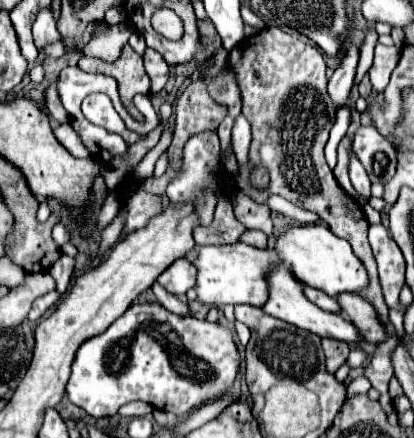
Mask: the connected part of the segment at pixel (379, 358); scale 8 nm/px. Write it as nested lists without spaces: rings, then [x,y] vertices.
[[[380,343],[364,369],[364,375],[370,379],[372,387],[380,391],[380,405],[384,407],[386,413],[392,409],[392,399],[388,395],[388,381],[394,375],[390,365],[390,347],[394,347],[394,343]]]

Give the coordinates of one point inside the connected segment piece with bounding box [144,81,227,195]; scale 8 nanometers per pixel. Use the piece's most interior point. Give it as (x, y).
(195, 111)

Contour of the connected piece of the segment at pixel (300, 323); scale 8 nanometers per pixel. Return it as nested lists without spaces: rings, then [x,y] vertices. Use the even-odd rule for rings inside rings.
[[[274,265],[268,273],[266,273],[266,281],[268,281],[268,301],[264,303],[264,311],[276,319],[282,319],[286,323],[292,323],[300,329],[308,329],[308,331],[314,331],[316,335],[320,337],[332,337],[332,339],[340,339],[340,341],[346,341],[346,343],[356,343],[360,341],[360,335],[356,331],[356,327],[344,319],[340,313],[330,313],[330,311],[324,311],[320,307],[316,307],[314,303],[310,303],[304,293],[302,293],[302,283],[298,279],[294,279],[294,275],[290,275],[288,269],[284,269],[282,265]]]

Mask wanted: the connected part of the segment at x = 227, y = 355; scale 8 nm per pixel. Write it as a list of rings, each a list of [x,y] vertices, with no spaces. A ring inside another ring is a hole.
[[[134,303],[118,317],[104,333],[88,339],[76,351],[72,363],[72,377],[66,385],[68,399],[82,407],[90,417],[114,417],[120,405],[140,399],[162,411],[172,411],[178,417],[192,407],[226,393],[238,373],[240,355],[232,333],[220,323],[210,323],[194,317],[178,317],[166,311],[160,303]]]

